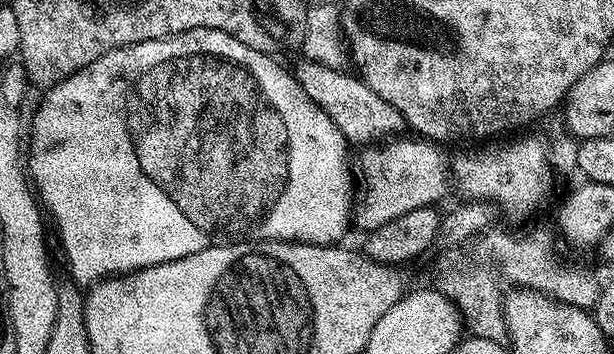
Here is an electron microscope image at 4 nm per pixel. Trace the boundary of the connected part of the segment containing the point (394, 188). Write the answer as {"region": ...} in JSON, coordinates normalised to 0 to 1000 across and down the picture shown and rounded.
{"region":[[[640,387],[632,398],[622,401],[619,410],[601,410],[593,418],[594,427],[588,438],[588,506],[585,494],[585,537],[578,551],[578,571],[572,588],[572,619],[590,658],[599,658],[617,647],[621,636],[630,636],[630,624],[643,624],[643,613],[656,613],[656,602],[669,602],[669,590],[689,590],[691,585],[702,585],[717,576],[717,562],[723,556],[731,540],[731,511],[735,517],[735,460],[730,449],[725,452],[725,438],[713,407],[691,390],[691,387],[671,387],[673,393],[647,393],[653,387]]]}

